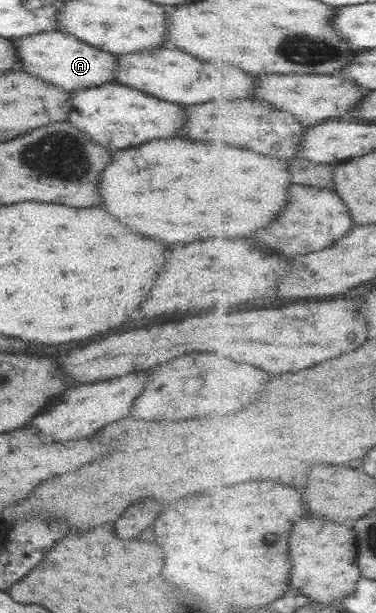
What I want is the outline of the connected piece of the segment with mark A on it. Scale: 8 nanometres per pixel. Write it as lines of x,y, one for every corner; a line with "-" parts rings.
58,30
16,38
16,51
24,73
40,77
46,83
62,87
64,91
82,91
114,81
114,57
110,53
86,45
80,39

